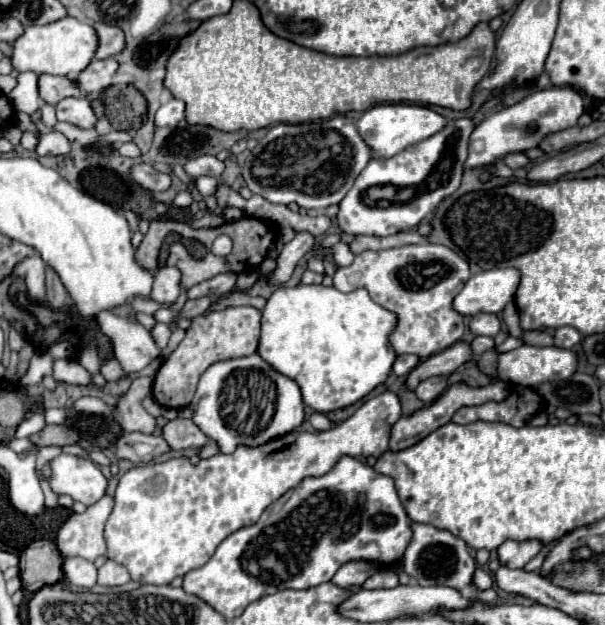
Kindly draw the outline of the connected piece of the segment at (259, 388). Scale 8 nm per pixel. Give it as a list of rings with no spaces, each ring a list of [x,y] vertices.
[[[258,353],[210,365],[198,381],[190,409],[192,421],[218,443],[222,453],[230,453],[242,443],[258,445],[266,443],[266,439],[286,435],[304,419],[302,393],[296,381],[278,373]]]

